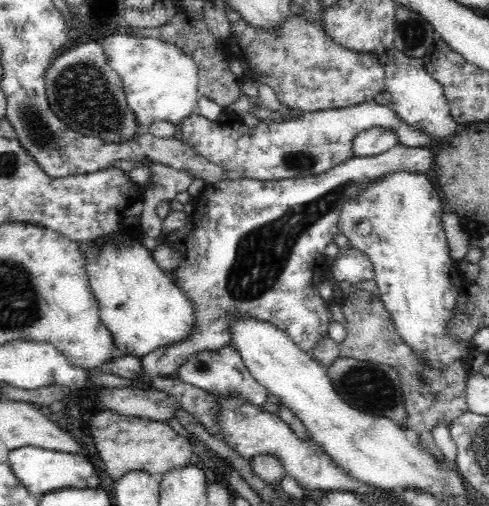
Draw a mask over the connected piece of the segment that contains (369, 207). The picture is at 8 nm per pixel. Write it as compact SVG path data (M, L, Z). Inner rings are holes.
M394 171L395 173L389 174L380 180L371 182L358 197L354 197L354 199L350 199L350 201L346 201L344 203L344 207L342 207L342 211L340 211L340 215L338 217L338 229L340 230L340 234L345 235L348 240L350 240L350 245L354 249L358 251L364 252L369 260L373 263L374 268L374 280L378 285L378 297L380 301L385 305L386 311L391 315L396 333L403 339L403 342L410 348L412 351L415 351L417 355L419 355L419 359L423 359L425 363L429 363L431 367L436 369L436 367L446 367L446 365L452 365L456 359L462 359L466 353L468 353L468 342L464 340L456 340L452 334L450 334L450 330L447 329L446 323L454 314L452 314L452 309L456 307L456 303L460 299L458 299L459 295L463 292L465 288L465 277L462 271L460 270L459 262L452 261L450 257L450 248L447 242L447 237L445 234L445 229L442 226L442 199L440 199L440 195L434 187L434 183L430 181L430 177L428 177L427 173L413 173L412 171ZM362 221L366 221L366 223L370 223L370 229L366 231L366 235L362 235Z

